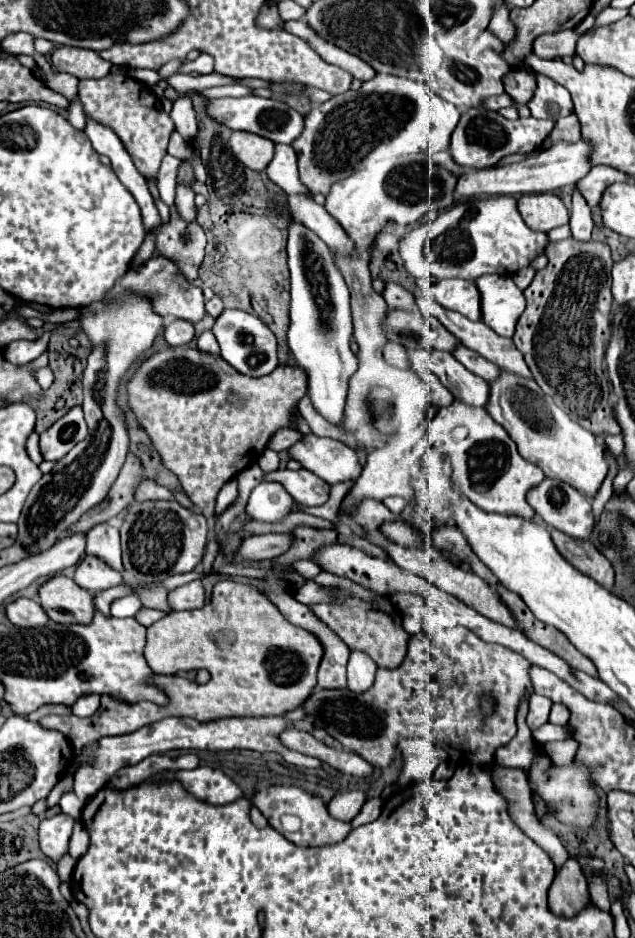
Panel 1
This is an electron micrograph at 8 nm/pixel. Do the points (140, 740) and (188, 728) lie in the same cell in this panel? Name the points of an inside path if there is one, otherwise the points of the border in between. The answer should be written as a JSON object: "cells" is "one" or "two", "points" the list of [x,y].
{"cells":"one","points":[[156,737]]}

